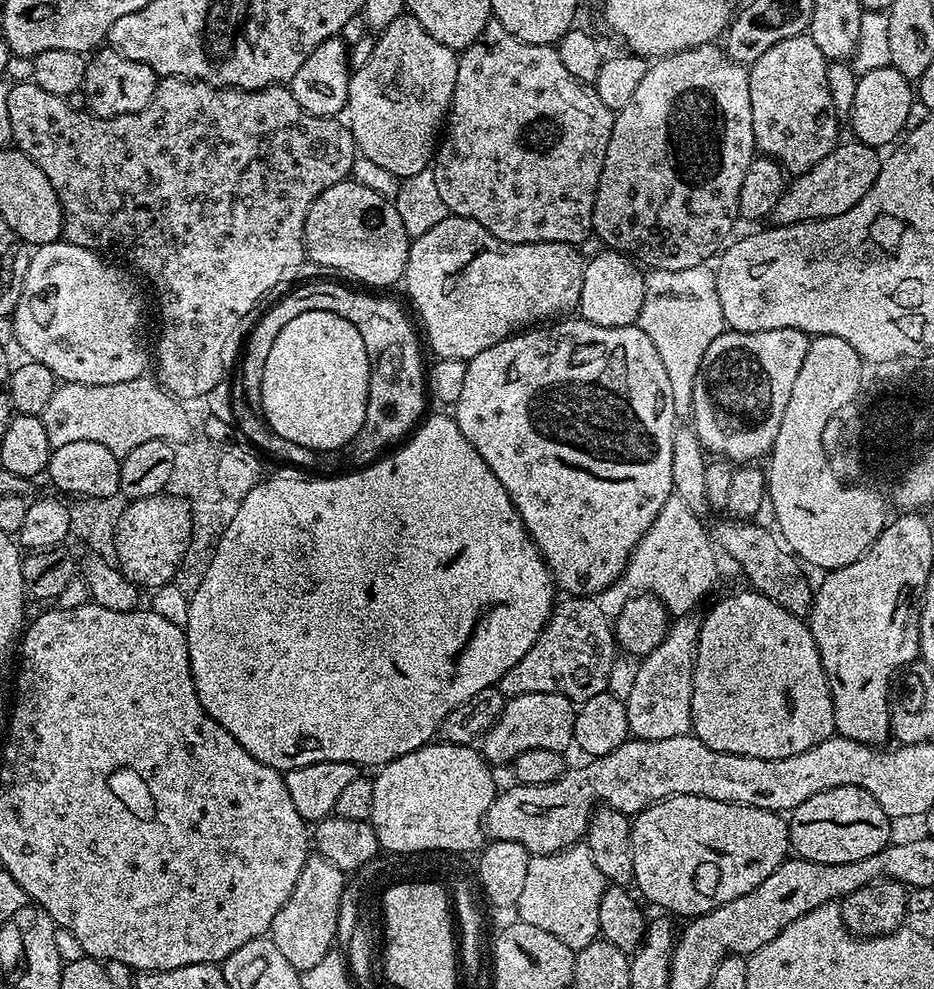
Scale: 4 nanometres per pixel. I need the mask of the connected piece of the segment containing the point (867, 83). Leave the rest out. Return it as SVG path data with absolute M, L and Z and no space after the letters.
M887 66L870 70L856 81L854 106L850 117L851 135L861 144L868 144L877 150L883 149L883 144L895 145L909 127L908 115L912 112L912 104L914 105L913 85L897 68Z

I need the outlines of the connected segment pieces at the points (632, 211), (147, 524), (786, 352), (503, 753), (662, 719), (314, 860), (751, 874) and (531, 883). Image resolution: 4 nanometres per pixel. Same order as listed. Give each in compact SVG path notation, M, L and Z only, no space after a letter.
M715 43L661 56L649 63L642 83L630 97L630 102L626 102L626 106L622 106L622 110L615 113L615 117L616 121L610 134L610 146L606 146L606 162L602 166L602 178L598 182L598 194L592 211L592 231L595 239L605 249L622 252L641 265L648 264L649 269L688 270L690 266L711 261L711 256L713 255L713 259L721 247L720 239L731 230L732 223L737 223L738 194L742 190L742 178L746 178L746 170L758 152L754 142L754 126L750 118L748 68L742 64L735 64L723 47Z
M167 490L150 498L128 500L125 505L116 524L114 520L114 531L110 536L111 546L116 547L115 563L130 583L148 590L153 587L152 564L148 560L156 560L156 572L160 576L172 576L179 570L192 540L194 509L181 496L173 496Z
M796 328L757 332L725 330L710 342L710 346L706 346L706 354L702 354L702 364L694 378L690 413L690 427L705 453L737 465L759 461L759 456L767 457L771 453L774 438L778 438L778 426L782 426L782 414L786 414L786 406L790 402L790 390L794 390L802 358L806 358L809 339L808 333L799 332Z
M522 694L507 701L494 726L479 741L478 748L489 765L507 765L526 750L564 752L574 744L578 708L562 694Z
M690 614L669 625L663 642L644 656L635 672L633 689L625 700L629 733L639 740L685 736L692 726L693 666L699 621Z
M315 854L309 855L306 866L302 866L302 874L298 874L298 882L294 882L294 890L290 890L290 898L286 898L282 910L274 914L270 938L296 972L309 972L322 962L322 958L326 958L328 952L333 951L337 943L339 903L345 885L346 874L338 870L334 862L326 862L326 858Z
M667 796L635 813L630 842L635 891L645 901L648 899L650 903L673 912L668 913L673 917L683 918L701 916L726 902L734 902L734 898L742 898L742 894L750 894L754 886L766 882L766 878L778 870L790 852L788 820L781 813L701 796Z
M577 842L549 856L532 856L518 905L519 919L530 926L538 926L538 930L546 930L546 934L554 934L554 938L567 948L585 948L591 940L600 936L598 902L602 902L605 887L602 870L594 866L587 843Z

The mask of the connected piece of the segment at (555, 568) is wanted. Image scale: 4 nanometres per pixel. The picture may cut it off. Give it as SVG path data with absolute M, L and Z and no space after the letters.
M564 318L559 322L549 323L547 326L536 326L531 330L521 331L517 335L507 336L502 342L490 346L490 350L482 350L482 354L478 354L474 359L467 361L466 383L463 384L462 395L458 397L458 402L454 406L454 419L458 430L474 446L474 450L478 450L482 462L486 462L486 466L490 466L494 478L498 478L498 482L502 482L502 486L506 490L510 502L516 507L517 514L522 518L524 529L528 532L528 537L534 541L536 549L539 550L541 558L544 559L544 565L548 567L548 571L552 573L555 587L559 589L559 591L561 588L561 593L570 596L595 597L599 592L606 590L611 584L623 576L624 570L628 566L628 559L632 556L633 550L636 549L638 542L646 534L648 527L654 522L654 518L658 518L658 510L662 510L662 506L666 506L666 502L674 494L672 490L672 434L677 427L678 417L676 407L672 401L672 395L670 394L670 378L666 378L666 366L662 366L662 358L658 358L658 350L654 350L654 342L650 342L650 338L646 338L646 334L639 326L633 323L611 328L610 326L595 325L594 322L583 318L576 318L576 320L568 319L572 318Z

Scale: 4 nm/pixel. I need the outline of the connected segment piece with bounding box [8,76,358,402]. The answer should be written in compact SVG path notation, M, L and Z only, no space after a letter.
M166 76L159 81L152 101L141 112L122 114L114 118L93 116L87 110L72 107L63 96L50 94L42 86L25 82L16 84L8 92L8 124L12 127L15 147L25 152L50 178L50 186L60 199L64 211L63 239L74 246L91 248L101 254L107 252L128 252L132 259L131 267L141 272L152 283L156 291L156 304L160 307L160 337L154 344L155 379L161 388L172 393L177 400L189 402L207 397L214 386L225 377L224 355L228 352L228 343L232 340L240 322L255 308L258 300L271 288L280 284L287 272L292 272L300 263L305 263L304 227L310 214L310 206L330 186L349 179L353 175L352 167L358 161L356 139L347 123L330 116L306 114L294 98L291 87L273 86L260 88L257 92L245 92L242 88L221 88L207 84L204 80L185 80L182 76Z

